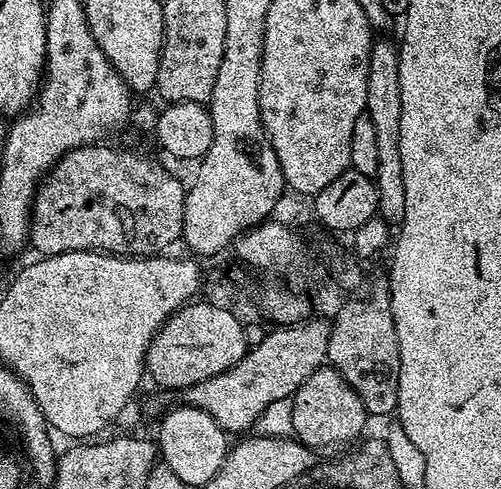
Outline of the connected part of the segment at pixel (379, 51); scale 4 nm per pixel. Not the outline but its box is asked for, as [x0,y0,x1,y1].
[364,39,406,226]

